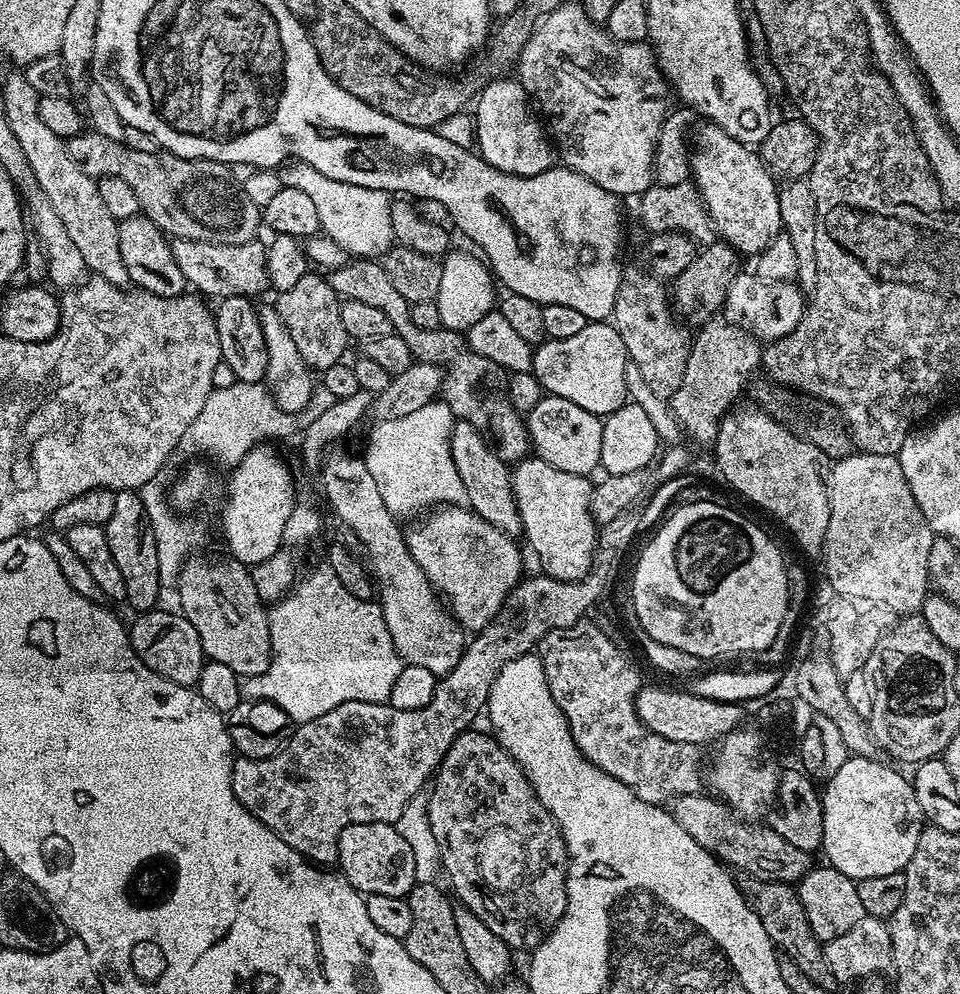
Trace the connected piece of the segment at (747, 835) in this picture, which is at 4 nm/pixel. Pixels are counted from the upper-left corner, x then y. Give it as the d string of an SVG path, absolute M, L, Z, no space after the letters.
M697 790L673 795L670 800L670 811L674 822L678 822L678 826L682 826L682 830L686 830L686 834L690 834L690 838L694 838L694 842L698 842L698 846L702 846L707 852L713 853L717 860L731 866L737 873L748 873L760 880L779 880L791 885L799 882L807 874L808 869L813 867L813 857L807 852L798 850L798 846L790 846L790 842L786 842L786 838L782 838L782 834L778 834L775 827L763 828L762 825L756 824L760 822L741 818L727 804L717 799L715 795L703 796L702 793L703 791Z

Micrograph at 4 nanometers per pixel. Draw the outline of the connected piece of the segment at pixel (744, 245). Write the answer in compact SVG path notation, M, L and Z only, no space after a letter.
M699 121L692 130L690 174L719 237L741 255L759 255L783 231L779 187L759 153L732 140L711 121Z

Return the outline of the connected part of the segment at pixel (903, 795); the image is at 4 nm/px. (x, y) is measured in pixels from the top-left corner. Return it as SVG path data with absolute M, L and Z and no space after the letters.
M849 755L848 760L827 777L828 785L822 788L822 853L831 867L854 881L903 872L910 858L914 858L914 846L918 846L918 838L926 827L911 779L895 772L893 765L888 764L883 764L880 758Z

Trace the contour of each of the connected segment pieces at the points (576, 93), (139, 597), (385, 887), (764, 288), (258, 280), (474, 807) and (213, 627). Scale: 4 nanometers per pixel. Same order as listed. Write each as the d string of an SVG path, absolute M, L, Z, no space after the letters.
M561 2L550 15L541 19L534 34L530 34L530 42L522 46L518 79L535 107L544 116L548 115L546 124L555 151L567 167L621 198L639 198L652 187L658 134L670 111L670 85L647 43L617 44L597 21L585 14L579 2Z
M117 491L114 498L114 514L110 514L110 522L106 522L102 527L106 534L106 542L110 542L110 554L114 554L114 562L122 574L122 582L126 582L127 607L136 608L137 613L153 611L159 605L156 603L160 600L162 587L154 531L151 529L150 518L147 517L139 491Z
M382 822L351 824L336 839L339 871L348 883L356 887L357 892L368 896L394 894L407 897L410 889L418 883L416 852L398 829L396 824Z
M741 274L734 278L726 301L727 315L743 331L751 333L761 342L771 342L789 336L800 327L806 311L806 296L795 283L761 280L752 274L746 276Z
M173 237L170 242L175 265L181 270L184 281L197 293L216 300L226 297L256 297L269 287L266 266L267 245L259 240L238 244L198 242L194 239Z
M469 730L458 738L454 738L450 750L446 750L439 768L436 769L434 779L430 784L432 793L428 796L428 824L432 827L432 836L436 839L437 846L440 847L440 860L444 863L444 872L448 875L449 882L452 883L451 891L454 893L455 899L463 907L478 914L478 918L482 918L482 922L486 922L486 926L490 926L490 930L494 930L494 934L498 934L498 938L502 938L502 942L506 942L509 948L534 950L548 937L552 927L564 917L569 862L566 842L556 824L556 819L552 817L550 810L546 810L546 806L542 806L542 802L536 797L536 791L532 789L532 784L526 778L526 774L516 765L516 759L487 731L485 731L486 733L476 731Z
M224 554L195 556L187 559L181 570L179 607L190 626L198 630L205 657L230 666L241 678L262 674L272 665L269 609L254 590L251 571Z

